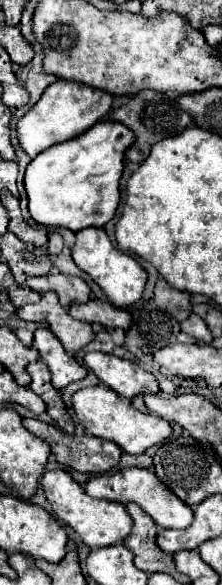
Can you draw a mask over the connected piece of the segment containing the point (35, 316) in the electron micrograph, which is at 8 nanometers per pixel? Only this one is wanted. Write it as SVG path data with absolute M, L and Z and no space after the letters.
M54 291L44 293L38 303L20 307L18 315L24 321L48 321L50 331L60 339L68 353L80 351L94 339L92 325L70 317L70 313L60 305L58 295L54 295Z

